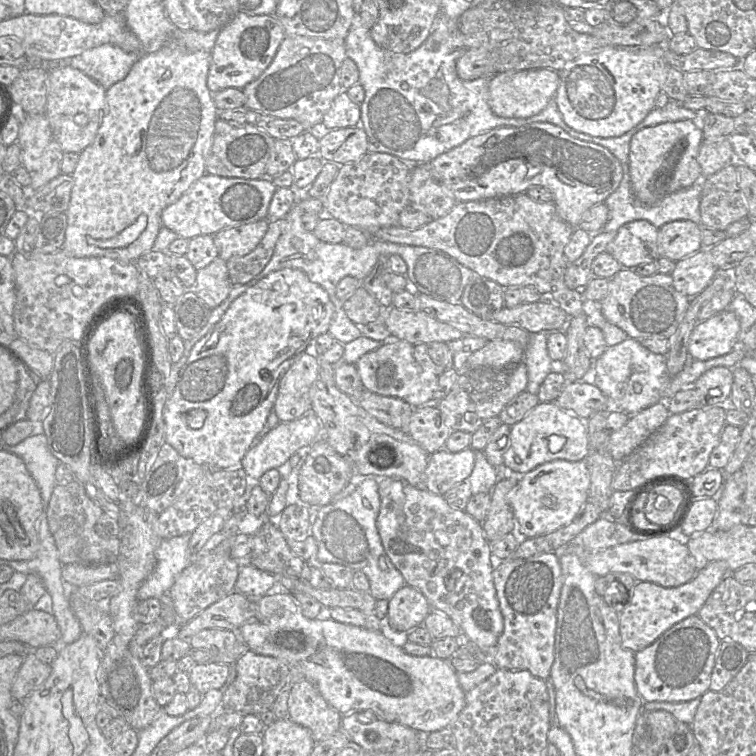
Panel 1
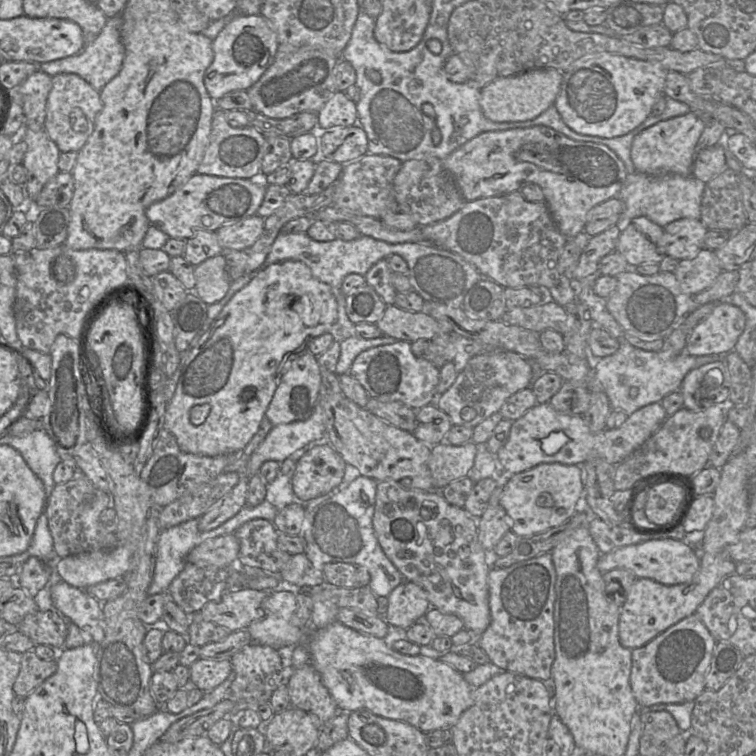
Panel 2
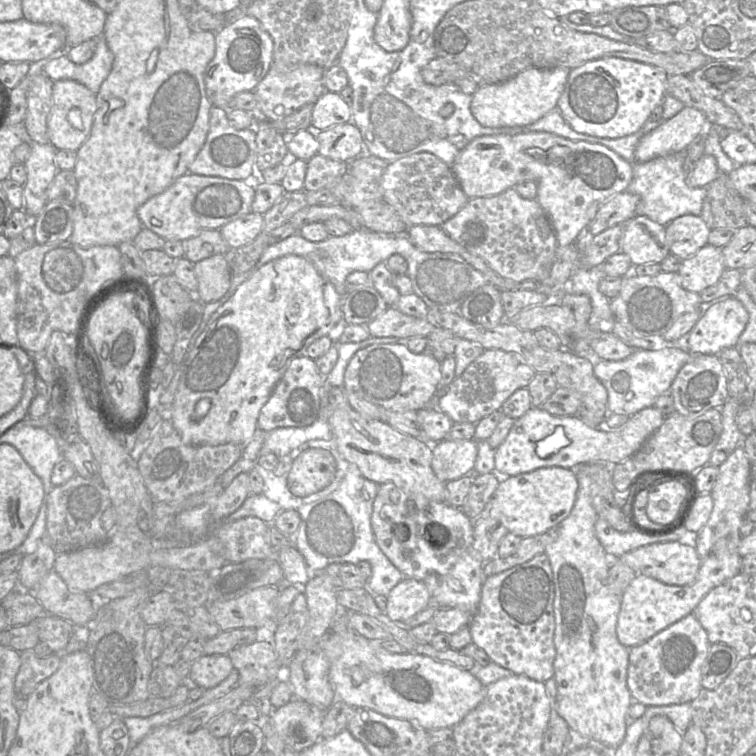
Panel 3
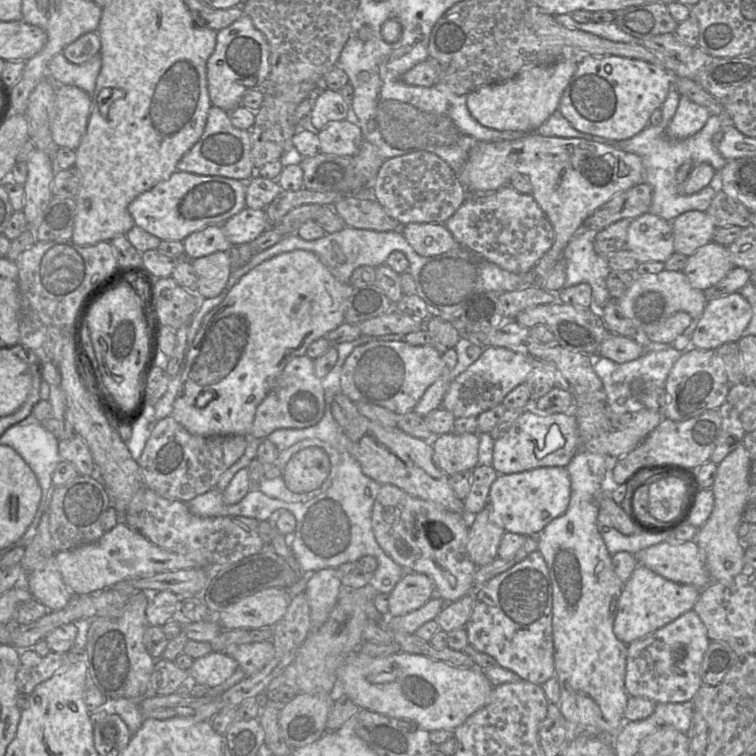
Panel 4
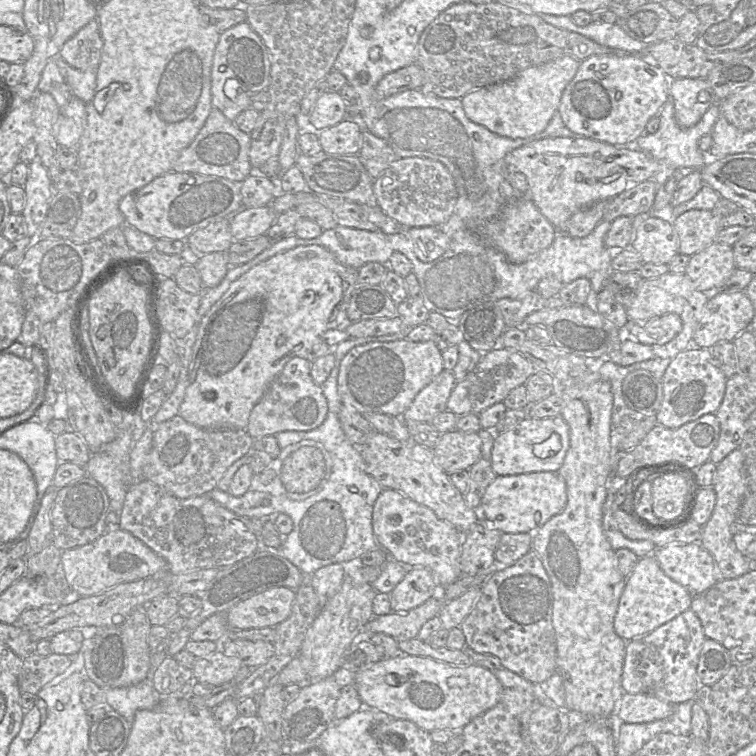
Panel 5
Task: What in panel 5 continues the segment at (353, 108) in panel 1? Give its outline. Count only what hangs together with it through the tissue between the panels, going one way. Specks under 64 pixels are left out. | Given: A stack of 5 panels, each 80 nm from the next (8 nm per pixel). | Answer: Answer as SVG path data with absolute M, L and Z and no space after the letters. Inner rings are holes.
M325 92L310 113L310 122L317 129L334 126L348 117L348 104L338 92Z

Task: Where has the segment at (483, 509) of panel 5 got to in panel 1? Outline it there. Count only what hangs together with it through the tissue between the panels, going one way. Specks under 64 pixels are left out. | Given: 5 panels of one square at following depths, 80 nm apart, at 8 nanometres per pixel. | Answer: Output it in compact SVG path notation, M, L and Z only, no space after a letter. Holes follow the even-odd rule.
M556 459L537 466L518 477L518 483L509 492L509 501L516 520L516 533L520 538L534 538L551 533L569 524L589 500L590 474L584 460Z

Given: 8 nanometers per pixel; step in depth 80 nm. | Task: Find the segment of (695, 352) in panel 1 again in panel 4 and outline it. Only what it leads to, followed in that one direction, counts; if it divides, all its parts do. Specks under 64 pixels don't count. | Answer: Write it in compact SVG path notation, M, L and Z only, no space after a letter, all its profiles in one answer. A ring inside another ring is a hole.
M740 292L710 299L707 301L704 311L697 322L691 336L691 343L700 350L716 350L725 343L737 343L748 326L752 315L751 305Z

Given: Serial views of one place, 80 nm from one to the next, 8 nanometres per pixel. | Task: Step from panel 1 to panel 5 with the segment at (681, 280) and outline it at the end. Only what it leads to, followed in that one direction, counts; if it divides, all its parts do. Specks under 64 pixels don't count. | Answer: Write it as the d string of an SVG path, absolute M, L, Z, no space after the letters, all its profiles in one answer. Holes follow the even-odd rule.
M715 241L690 257L685 274L698 291L712 293L726 282L735 268L733 247Z

